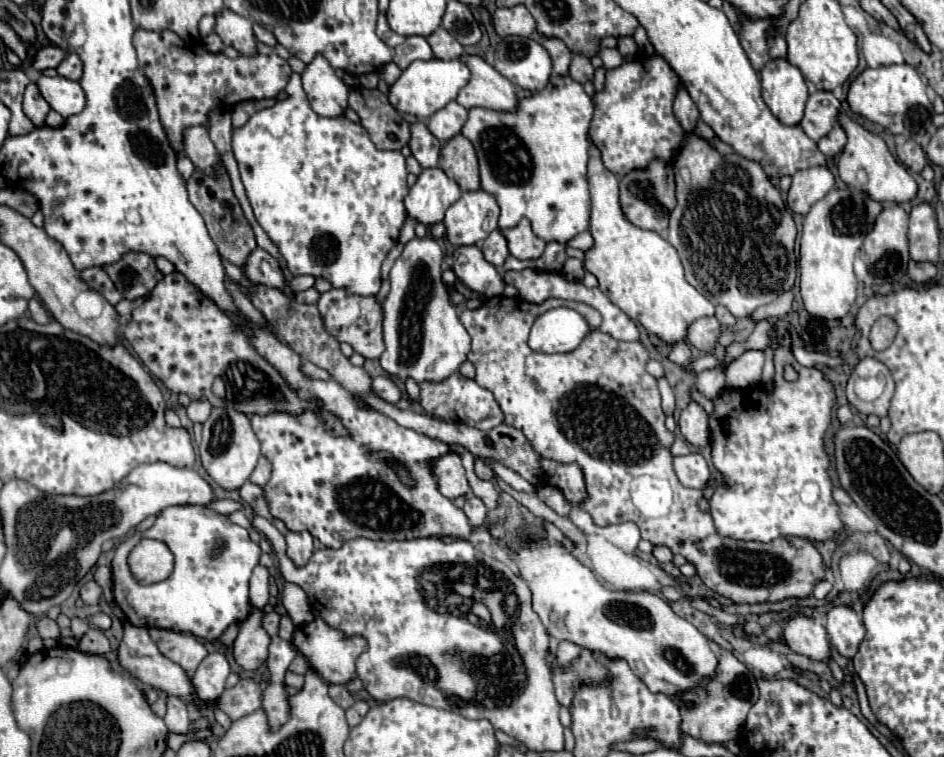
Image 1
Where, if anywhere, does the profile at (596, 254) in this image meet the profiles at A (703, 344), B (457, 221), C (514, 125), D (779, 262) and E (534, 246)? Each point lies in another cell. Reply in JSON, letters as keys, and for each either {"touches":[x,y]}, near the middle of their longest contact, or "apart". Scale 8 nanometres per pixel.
{"A":{"touches":[688,326]},"B":"apart","C":{"touches":[588,186]},"D":{"touches":[683,273]},"E":"apart"}

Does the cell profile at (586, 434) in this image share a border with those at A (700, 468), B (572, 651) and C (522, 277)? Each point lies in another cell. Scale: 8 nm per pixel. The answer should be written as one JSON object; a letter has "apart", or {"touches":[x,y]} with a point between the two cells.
{"A":{"touches":[681,481]},"B":"apart","C":{"touches":[565,299]}}

